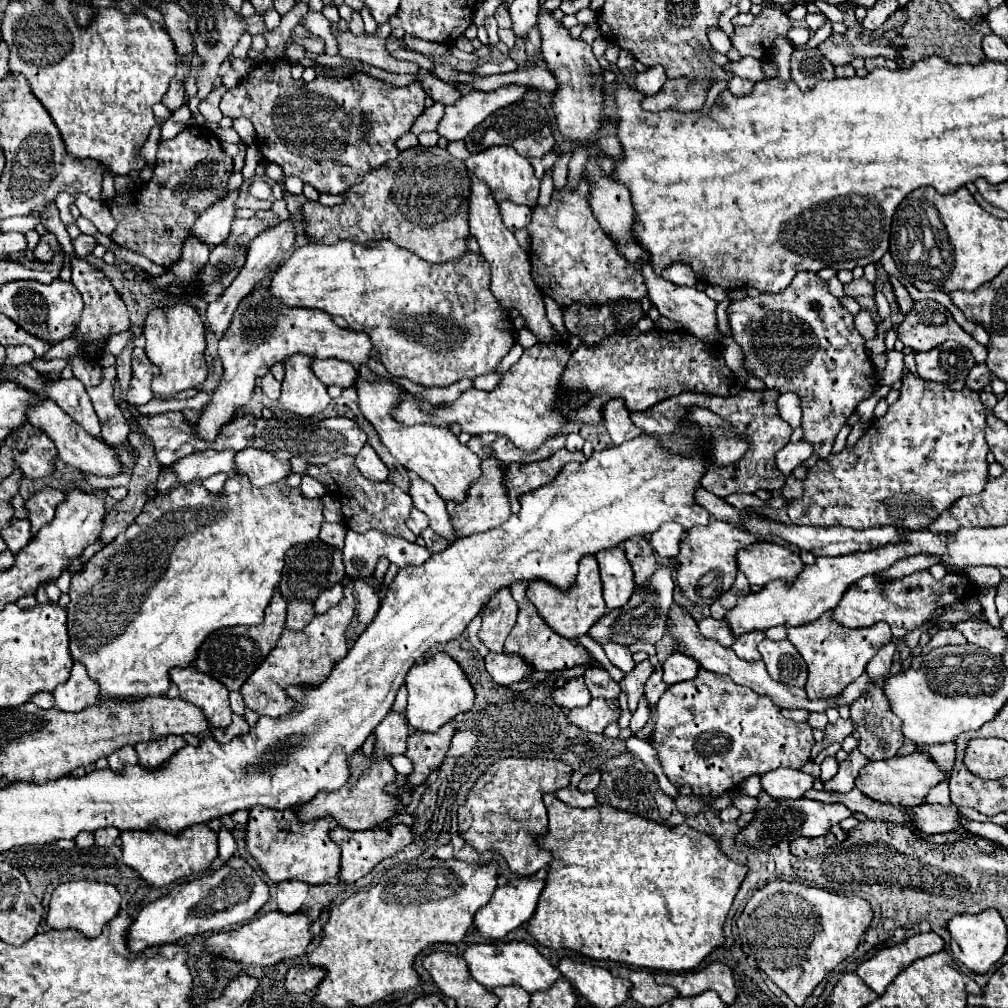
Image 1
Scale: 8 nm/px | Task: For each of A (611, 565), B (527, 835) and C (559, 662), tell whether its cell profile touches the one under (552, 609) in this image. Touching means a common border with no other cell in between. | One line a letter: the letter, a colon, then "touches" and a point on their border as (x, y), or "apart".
A: touches (601, 582)
B: apart
C: touches (547, 622)

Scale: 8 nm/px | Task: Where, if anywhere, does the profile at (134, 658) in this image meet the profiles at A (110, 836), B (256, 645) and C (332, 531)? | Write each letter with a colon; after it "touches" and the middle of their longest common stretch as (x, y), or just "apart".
A: apart
B: touches (209, 636)
C: touches (320, 529)

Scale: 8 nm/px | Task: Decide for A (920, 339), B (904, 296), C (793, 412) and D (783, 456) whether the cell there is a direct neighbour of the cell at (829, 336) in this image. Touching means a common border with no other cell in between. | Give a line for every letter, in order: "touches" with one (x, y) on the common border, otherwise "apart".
A: apart
B: apart
C: touches (800, 403)
D: touches (809, 443)

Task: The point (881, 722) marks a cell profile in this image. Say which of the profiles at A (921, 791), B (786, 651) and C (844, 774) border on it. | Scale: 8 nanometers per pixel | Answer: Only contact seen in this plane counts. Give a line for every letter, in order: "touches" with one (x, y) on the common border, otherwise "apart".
A: touches (883, 758)
B: apart
C: touches (863, 754)

